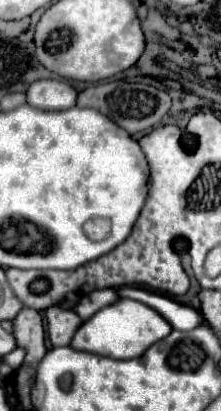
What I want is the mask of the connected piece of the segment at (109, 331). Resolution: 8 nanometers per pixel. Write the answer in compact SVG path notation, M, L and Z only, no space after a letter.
M120 299L114 305L100 309L88 321L84 321L76 331L72 345L74 349L98 353L112 359L132 359L132 357L140 357L144 349L164 339L170 331L172 327L168 325L168 321L164 321L164 317L160 317L160 313L156 313L152 307L142 305L140 301L134 299Z

